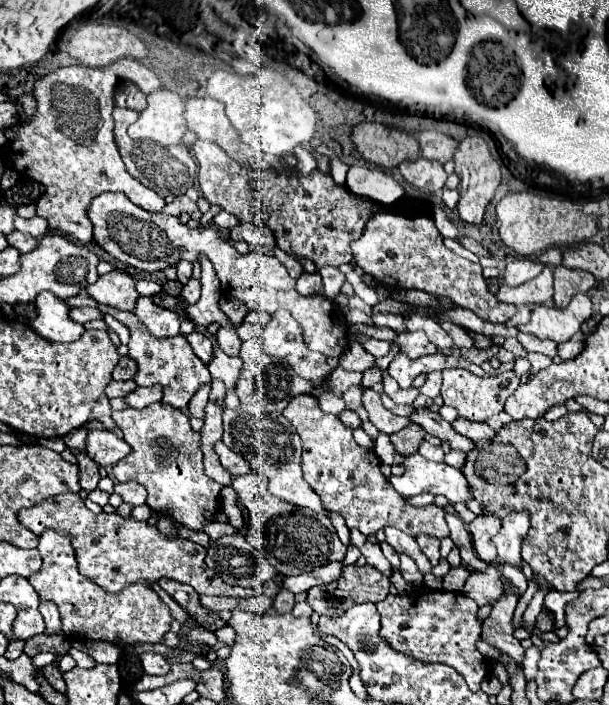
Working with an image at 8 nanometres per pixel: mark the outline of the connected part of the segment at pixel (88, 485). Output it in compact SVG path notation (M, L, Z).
M77 452L75 454L77 464L79 464L79 480L81 480L81 488L91 492L97 488L99 482L99 466L85 454L85 452Z

